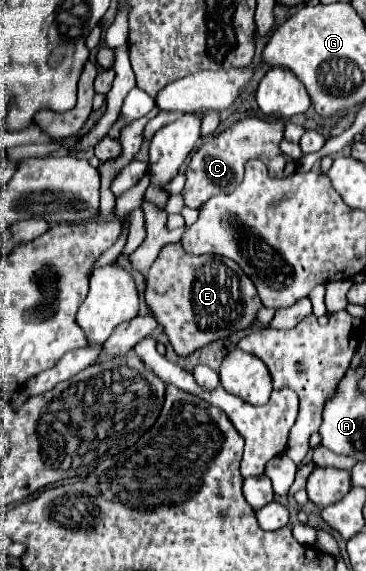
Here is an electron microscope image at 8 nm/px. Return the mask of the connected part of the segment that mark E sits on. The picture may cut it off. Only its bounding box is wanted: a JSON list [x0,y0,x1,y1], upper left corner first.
[144,242,262,356]

